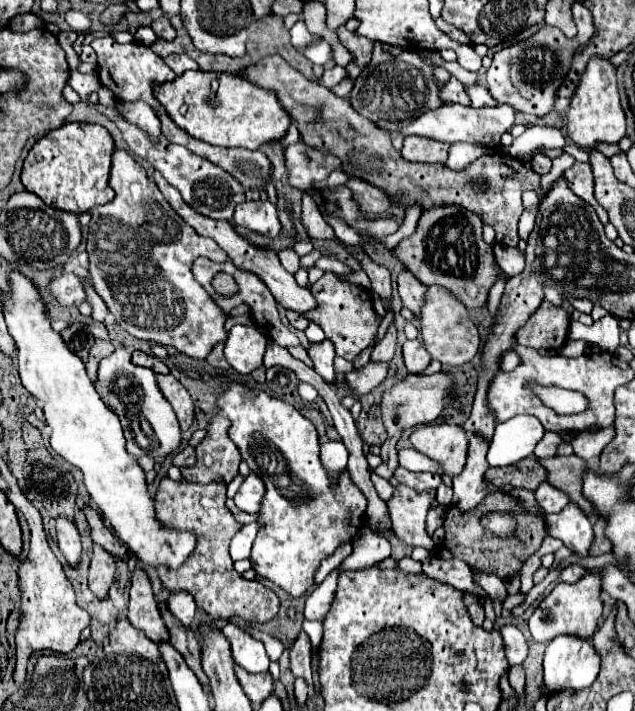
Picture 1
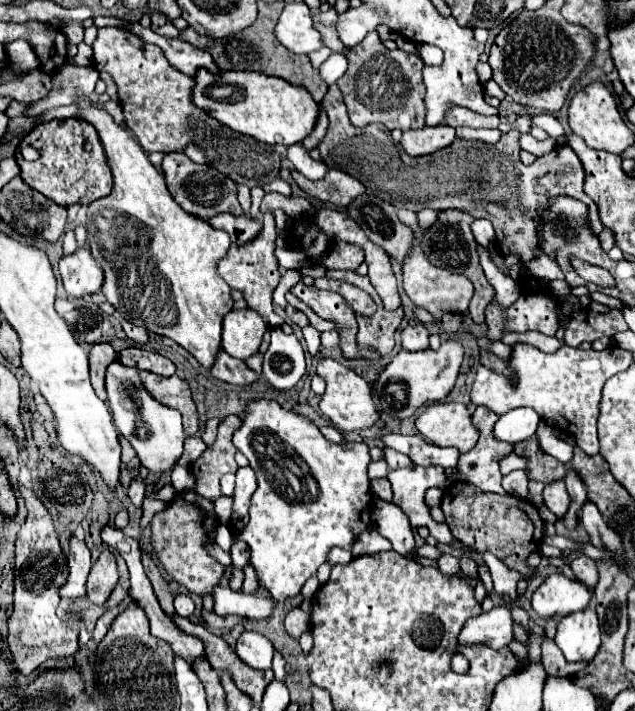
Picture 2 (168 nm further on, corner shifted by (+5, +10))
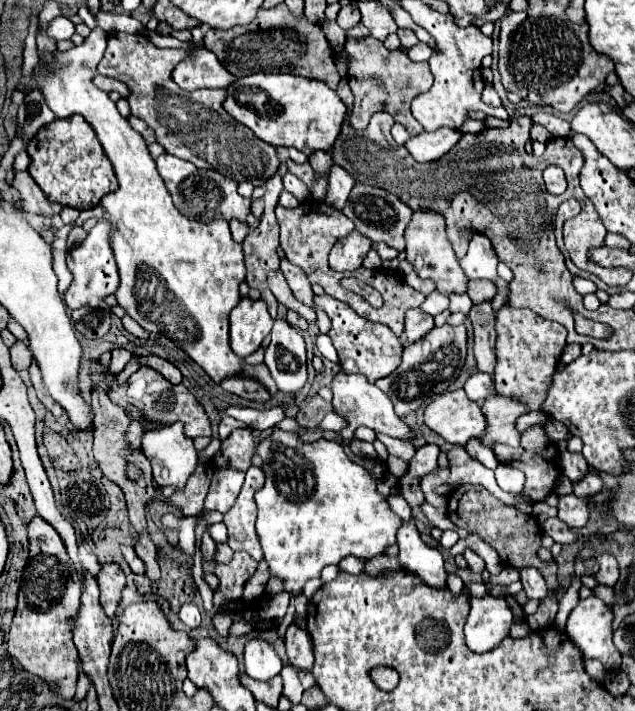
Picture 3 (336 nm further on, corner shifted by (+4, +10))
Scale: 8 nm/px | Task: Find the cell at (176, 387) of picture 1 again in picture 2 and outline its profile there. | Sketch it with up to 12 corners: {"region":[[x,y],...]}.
{"region":[[144,370],[142,382],[158,402],[180,410],[184,432],[198,432],[188,384]]}

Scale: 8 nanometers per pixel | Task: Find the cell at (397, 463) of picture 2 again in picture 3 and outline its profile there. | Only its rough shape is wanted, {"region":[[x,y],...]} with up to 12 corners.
{"region":[[377,434],[389,454],[411,460],[415,446],[385,434]]}

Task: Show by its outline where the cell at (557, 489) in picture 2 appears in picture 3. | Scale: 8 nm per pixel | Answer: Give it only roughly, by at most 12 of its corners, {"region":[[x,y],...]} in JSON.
{"region":[[559,496],[559,518],[583,528],[589,506],[577,496]]}

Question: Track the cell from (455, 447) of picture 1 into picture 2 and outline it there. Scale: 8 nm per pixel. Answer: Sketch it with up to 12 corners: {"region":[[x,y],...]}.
{"region":[[432,404],[416,428],[434,446],[460,454],[478,440],[468,408]]}

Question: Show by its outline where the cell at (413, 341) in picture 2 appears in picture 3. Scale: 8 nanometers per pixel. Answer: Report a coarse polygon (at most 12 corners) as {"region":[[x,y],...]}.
{"region":[[421,308],[407,310],[405,334],[419,340],[433,328],[433,316]]}

